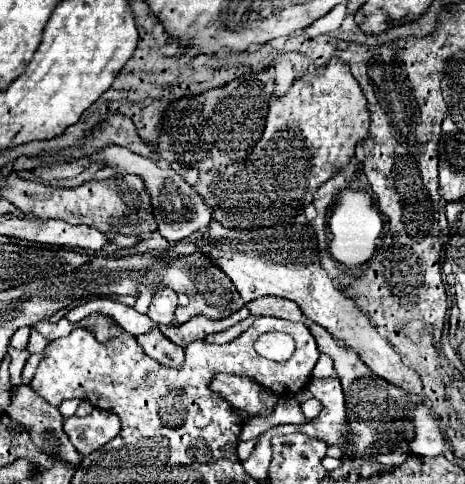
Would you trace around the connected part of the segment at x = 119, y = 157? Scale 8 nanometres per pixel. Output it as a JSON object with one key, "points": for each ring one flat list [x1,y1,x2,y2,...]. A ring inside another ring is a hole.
{"points":[[117,146,105,148,103,152,97,154,97,158,101,158,109,168,133,172,133,174,141,176,141,180,145,182,145,186,149,190,149,196,153,200,153,214,155,214,155,220,159,224,159,232,171,243,171,247,162,253,167,263,174,261,179,256,174,250,177,242,191,236,195,230,207,230,211,214,213,214,211,208,207,208,203,198,175,170,159,168,153,160,143,158,143,156,139,156,139,154,135,154,127,148,117,148]]}

